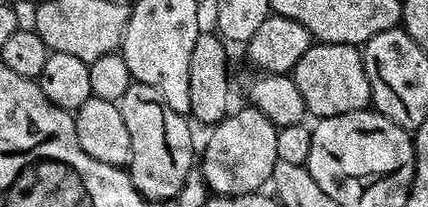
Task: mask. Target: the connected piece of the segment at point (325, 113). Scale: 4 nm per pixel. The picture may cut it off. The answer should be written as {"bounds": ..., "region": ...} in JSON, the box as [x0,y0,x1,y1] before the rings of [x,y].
{"bounds":[290,42,372,119],"region":[[[313,42],[312,47],[302,53],[290,74],[298,85],[298,93],[302,93],[305,112],[316,119],[363,111],[371,104],[372,94],[364,57],[361,48],[351,43]]]}

